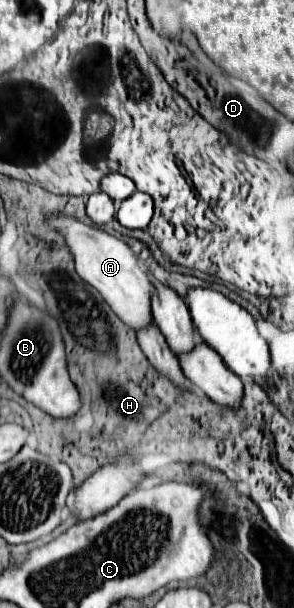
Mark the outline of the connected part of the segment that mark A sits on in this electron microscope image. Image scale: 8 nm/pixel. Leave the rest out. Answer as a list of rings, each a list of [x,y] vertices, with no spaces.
[[[55,215],[49,219],[49,223],[61,231],[65,235],[65,241],[75,257],[75,269],[77,275],[87,281],[89,285],[93,285],[103,299],[109,303],[109,307],[115,311],[115,315],[133,331],[145,329],[153,315],[151,315],[151,297],[153,297],[153,281],[151,277],[137,265],[137,257],[131,251],[131,247],[109,235],[103,229],[97,227],[89,227],[83,225],[71,217],[63,217],[63,215]]]

